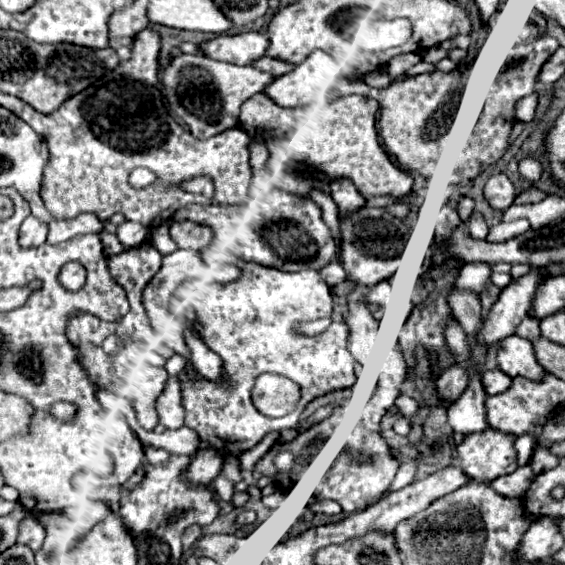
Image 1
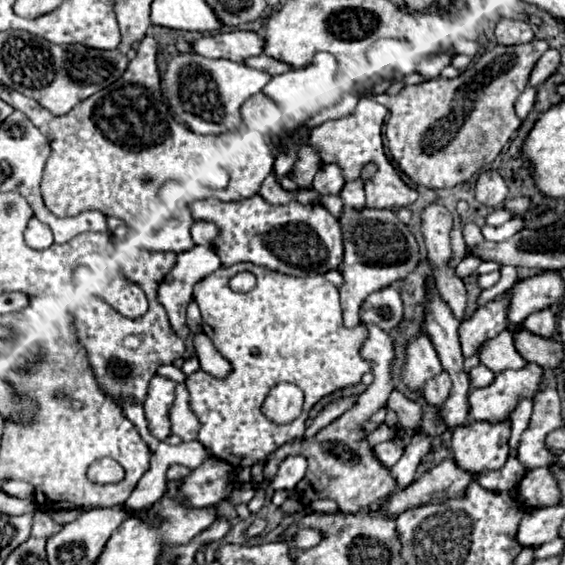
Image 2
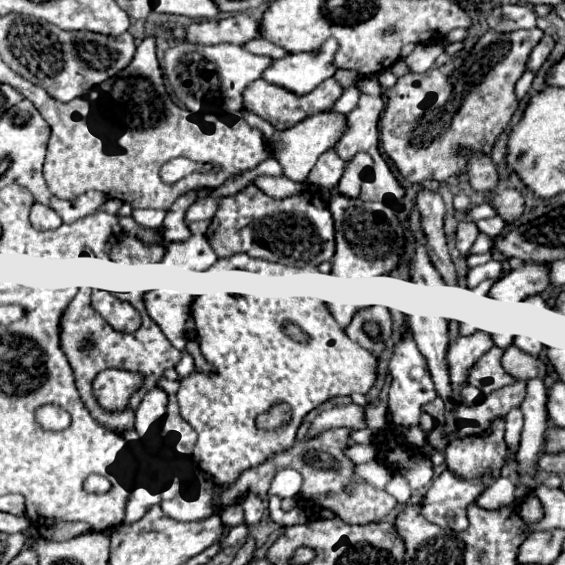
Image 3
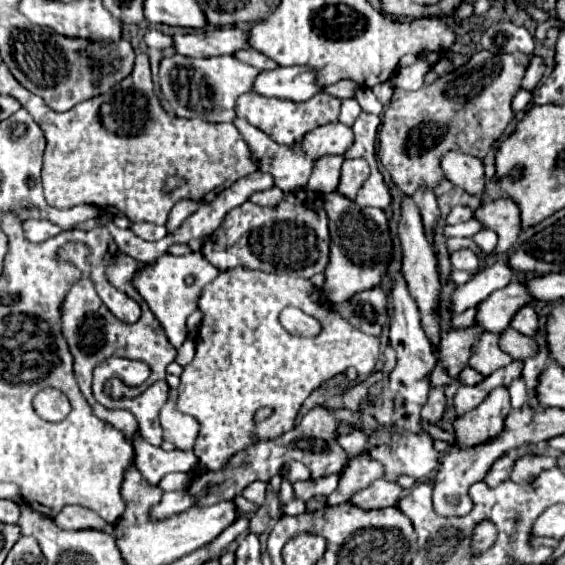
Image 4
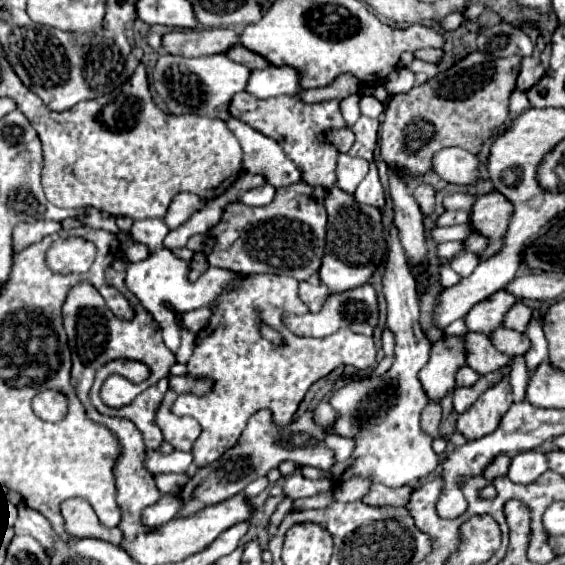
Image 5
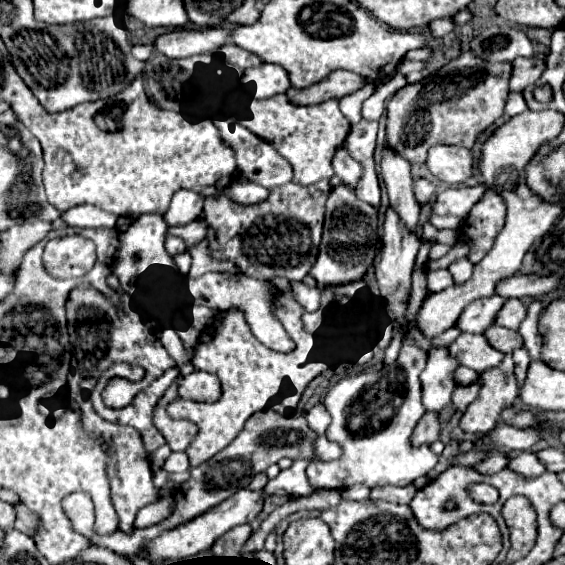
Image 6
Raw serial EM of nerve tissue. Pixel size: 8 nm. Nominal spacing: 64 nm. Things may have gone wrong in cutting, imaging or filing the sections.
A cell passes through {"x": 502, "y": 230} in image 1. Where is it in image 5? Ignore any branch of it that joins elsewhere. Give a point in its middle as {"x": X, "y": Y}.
{"x": 475, "y": 244}

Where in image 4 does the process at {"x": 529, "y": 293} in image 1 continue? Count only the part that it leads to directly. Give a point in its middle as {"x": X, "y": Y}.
{"x": 454, "y": 354}

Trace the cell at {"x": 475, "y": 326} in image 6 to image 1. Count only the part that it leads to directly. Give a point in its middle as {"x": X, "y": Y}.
{"x": 559, "y": 292}

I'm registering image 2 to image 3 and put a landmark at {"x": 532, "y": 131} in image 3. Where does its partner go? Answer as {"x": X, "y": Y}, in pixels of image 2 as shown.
{"x": 535, "y": 144}

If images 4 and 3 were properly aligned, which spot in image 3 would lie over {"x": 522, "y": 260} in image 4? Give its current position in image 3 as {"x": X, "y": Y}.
{"x": 524, "y": 247}

